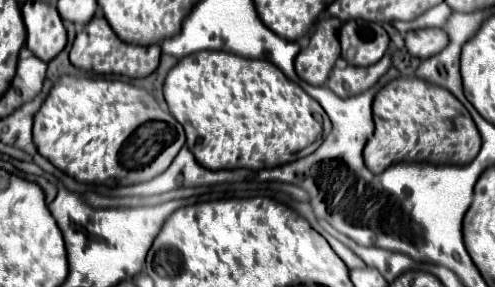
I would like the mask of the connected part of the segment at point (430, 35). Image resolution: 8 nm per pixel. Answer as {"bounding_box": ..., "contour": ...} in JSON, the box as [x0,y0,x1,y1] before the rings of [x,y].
{"bounding_box":[405,28,449,58],"contour":[[[423,28],[415,32],[407,32],[405,46],[417,58],[431,58],[445,48],[449,42],[445,30],[441,28]]]}

